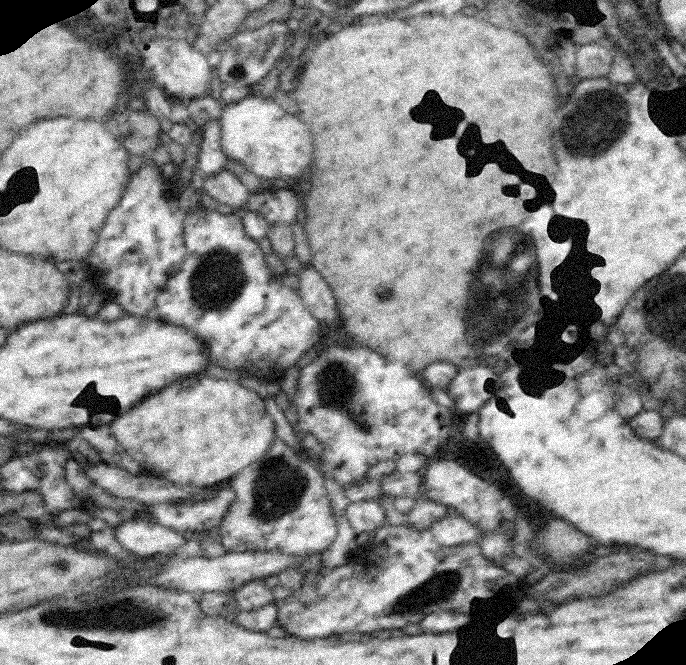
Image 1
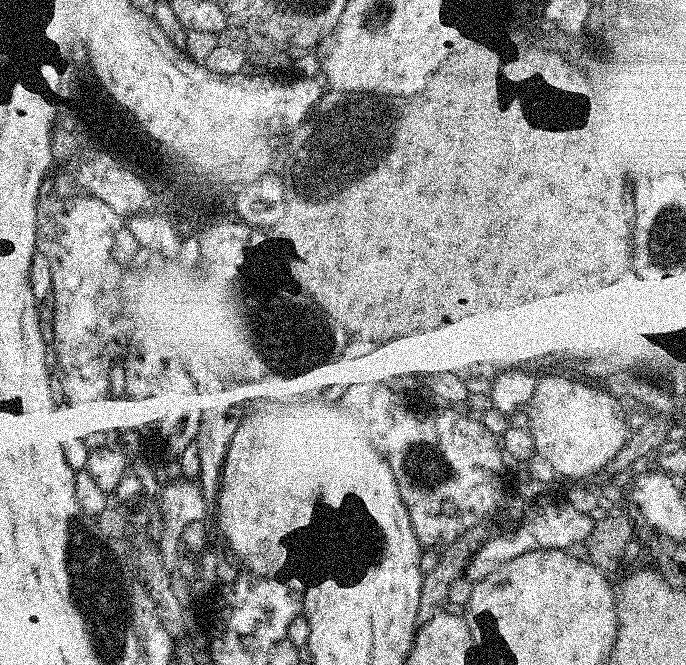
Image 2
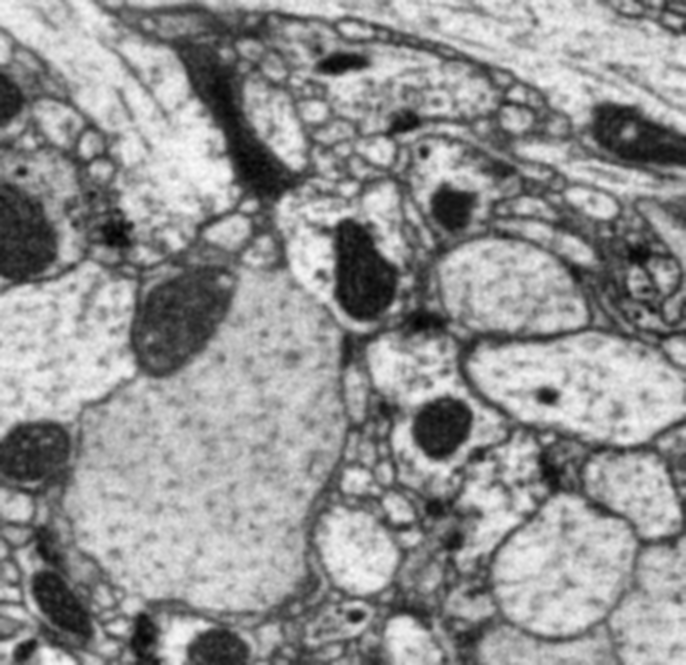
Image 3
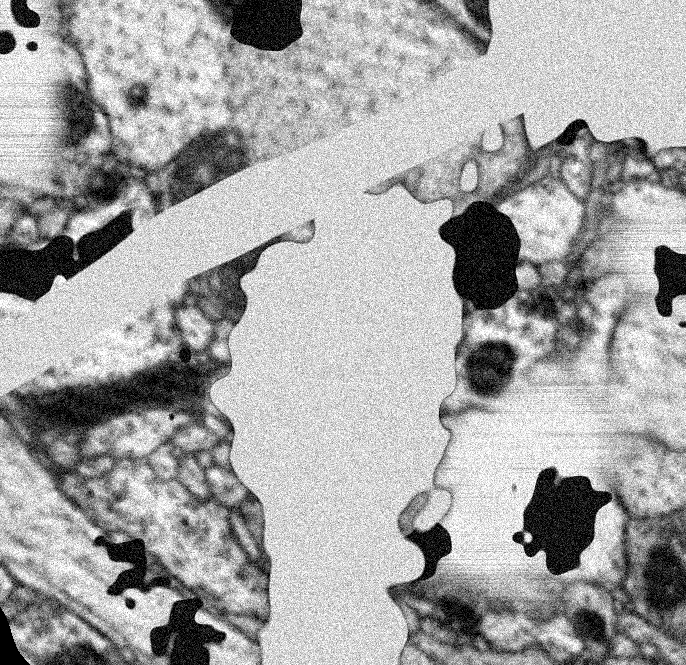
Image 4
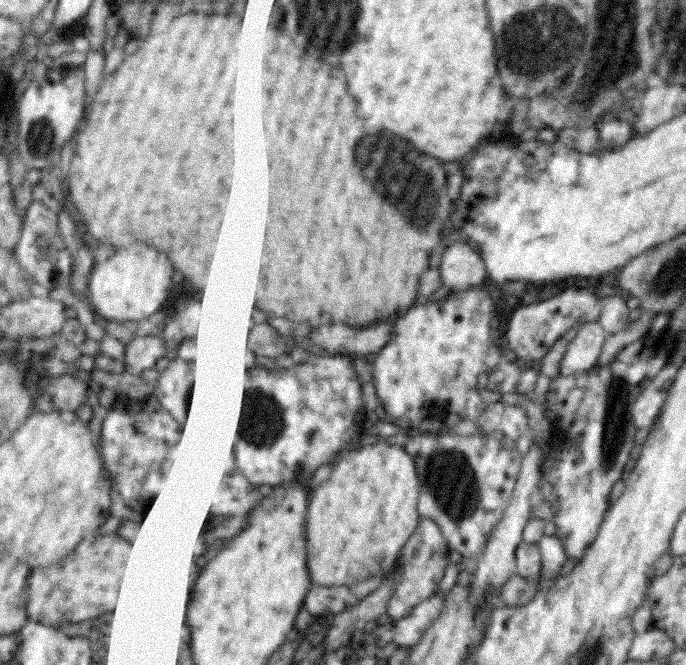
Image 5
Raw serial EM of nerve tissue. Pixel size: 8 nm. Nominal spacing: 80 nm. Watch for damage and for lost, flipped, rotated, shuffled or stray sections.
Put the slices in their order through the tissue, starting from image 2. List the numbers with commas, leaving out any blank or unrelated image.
2, 4, 3, 1, 5

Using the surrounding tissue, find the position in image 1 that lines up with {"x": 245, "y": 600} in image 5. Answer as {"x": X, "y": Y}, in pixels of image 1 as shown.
{"x": 55, "y": 372}

